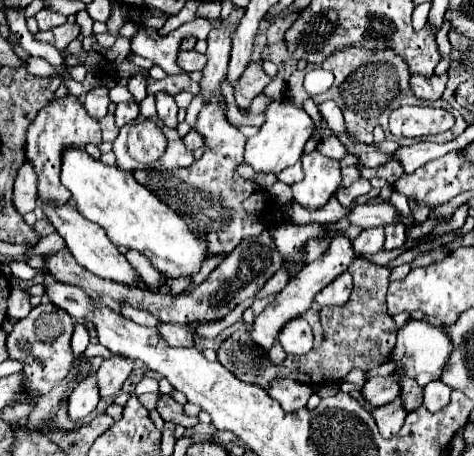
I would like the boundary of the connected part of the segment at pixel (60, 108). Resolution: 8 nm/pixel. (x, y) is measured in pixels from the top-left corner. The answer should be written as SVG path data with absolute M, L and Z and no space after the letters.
M54 97L48 107L40 109L36 119L30 123L26 131L26 159L32 163L36 175L38 175L38 197L40 199L56 199L56 203L68 201L68 191L64 191L60 183L60 151L64 147L80 147L84 149L88 143L100 145L100 125L96 119L92 119L84 103L74 97Z

